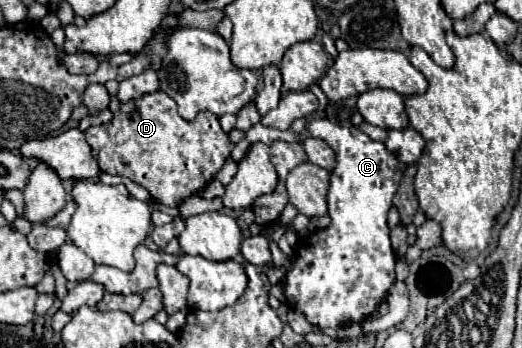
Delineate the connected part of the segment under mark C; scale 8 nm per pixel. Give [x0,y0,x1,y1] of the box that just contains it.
[284,119,406,329]

